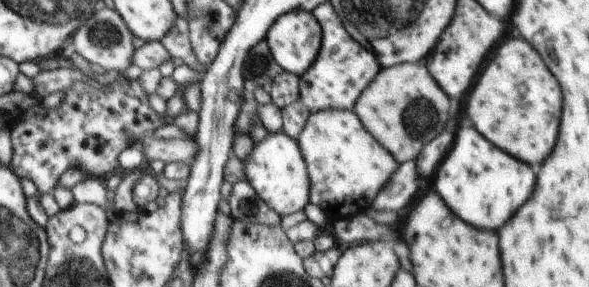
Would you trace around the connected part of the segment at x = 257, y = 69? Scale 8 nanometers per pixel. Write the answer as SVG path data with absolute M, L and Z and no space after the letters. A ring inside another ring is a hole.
M260 40L252 48L243 61L242 75L244 80L252 80L258 87L270 91L274 78L283 72L283 69L271 56L266 40Z

